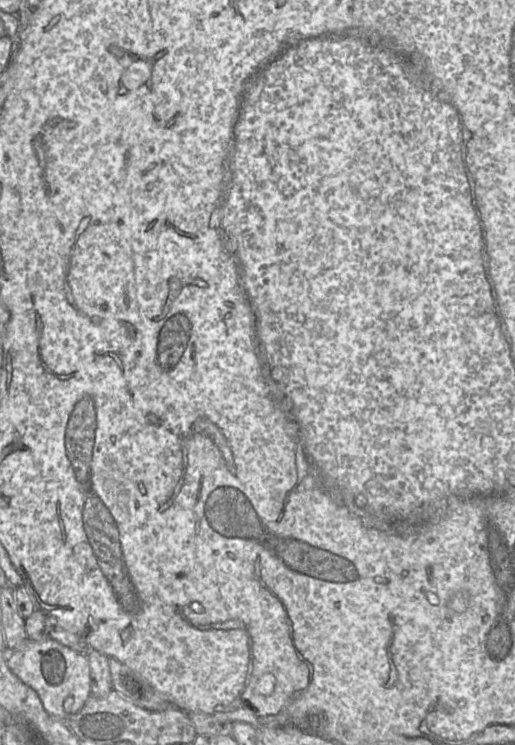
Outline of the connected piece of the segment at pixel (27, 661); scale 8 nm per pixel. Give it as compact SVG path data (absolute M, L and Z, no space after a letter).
M52 639L26 641L19 650L14 651L7 659L8 668L38 694L51 717L65 721L82 709L91 696L90 667L86 655Z

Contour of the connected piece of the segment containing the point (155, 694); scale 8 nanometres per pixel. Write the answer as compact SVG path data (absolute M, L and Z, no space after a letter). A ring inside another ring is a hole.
M110 659L109 668L112 689L136 706L152 712L161 712L172 707L165 695L153 688L126 665L115 659Z

